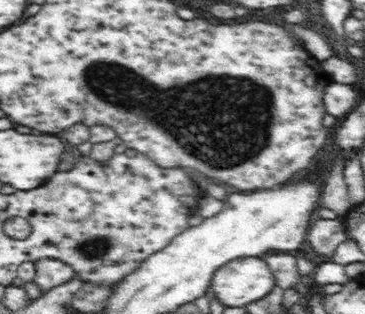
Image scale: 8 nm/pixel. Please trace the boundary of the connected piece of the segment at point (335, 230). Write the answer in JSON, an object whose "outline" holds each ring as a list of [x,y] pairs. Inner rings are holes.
{"outline":[[[316,218],[308,228],[306,238],[319,256],[331,256],[341,242],[348,239],[346,225],[338,218],[334,220]]]}

